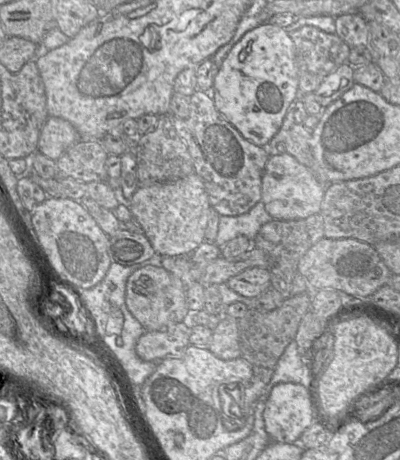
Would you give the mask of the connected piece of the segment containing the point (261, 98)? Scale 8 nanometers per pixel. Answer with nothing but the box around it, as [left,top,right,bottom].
[213,22,301,146]

